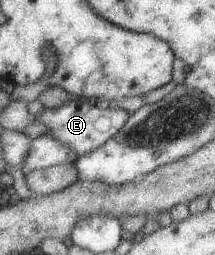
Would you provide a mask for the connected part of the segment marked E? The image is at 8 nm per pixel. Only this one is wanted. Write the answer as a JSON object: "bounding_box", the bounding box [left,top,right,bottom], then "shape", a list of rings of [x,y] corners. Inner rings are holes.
{"bounding_box":[35,102,128,158],"shape":[[[69,102],[56,109],[46,109],[42,114],[35,117],[35,122],[45,124],[48,130],[44,135],[53,136],[57,141],[70,147],[78,158],[81,154],[86,154],[97,146],[103,145],[112,135],[118,132],[128,117],[128,112],[123,109],[100,109],[96,105]]]}

